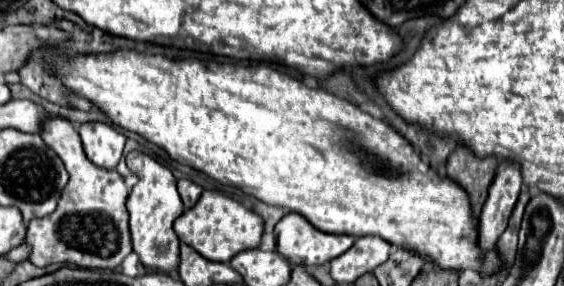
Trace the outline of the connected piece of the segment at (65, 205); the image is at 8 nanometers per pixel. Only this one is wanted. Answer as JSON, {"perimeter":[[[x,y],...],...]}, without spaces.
{"perimeter":[[[53,118],[45,124],[45,132],[41,132],[43,140],[57,152],[63,160],[69,182],[57,210],[49,216],[37,218],[29,222],[27,228],[27,244],[31,246],[29,260],[35,266],[47,264],[75,264],[81,268],[103,268],[115,270],[131,248],[131,234],[127,230],[127,196],[129,188],[125,186],[123,176],[117,170],[101,170],[91,164],[81,148],[81,140],[77,128],[65,118]]]}

